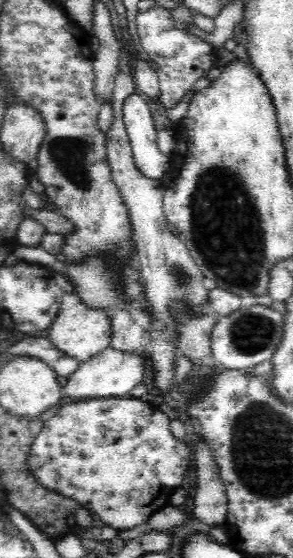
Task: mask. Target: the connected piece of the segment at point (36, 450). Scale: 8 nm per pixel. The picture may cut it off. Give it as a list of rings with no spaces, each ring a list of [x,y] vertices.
[[[114,397],[114,399],[88,399],[88,401],[78,401],[78,403],[70,403],[61,407],[54,417],[44,423],[41,433],[37,435],[30,449],[31,453],[28,457],[28,466],[32,472],[32,477],[36,478],[38,483],[42,484],[60,496],[72,498],[78,501],[81,507],[88,509],[91,513],[99,515],[104,524],[118,530],[128,530],[136,528],[148,522],[148,518],[161,510],[164,506],[170,505],[171,495],[176,488],[180,488],[186,473],[188,473],[188,465],[190,465],[190,448],[185,440],[179,440],[174,437],[170,430],[170,418],[166,413],[152,409],[148,403],[140,401],[140,399],[124,399],[124,397]]]

